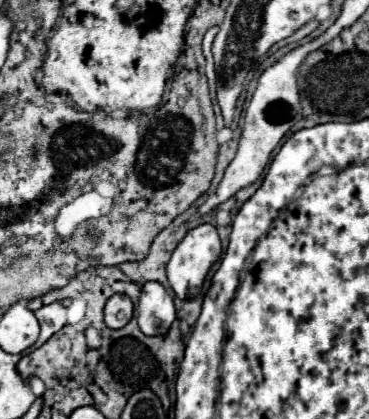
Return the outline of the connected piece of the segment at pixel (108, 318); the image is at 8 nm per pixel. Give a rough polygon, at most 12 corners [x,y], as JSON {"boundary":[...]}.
{"boundary":[[112,295],[104,307],[110,329],[132,319],[134,305],[126,295]]}

